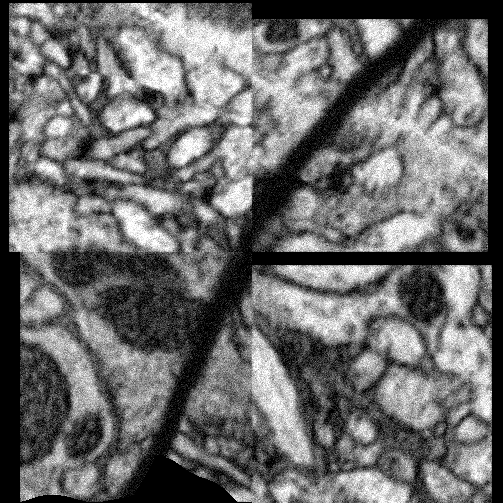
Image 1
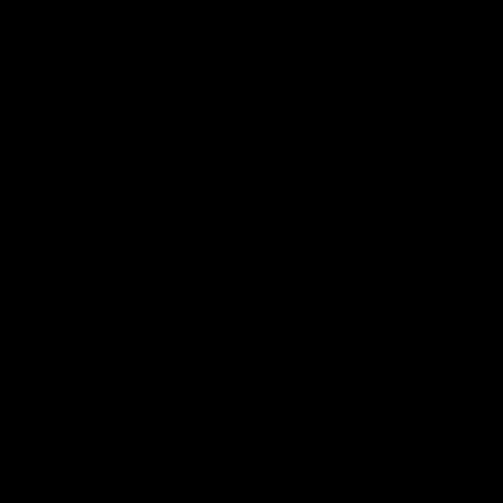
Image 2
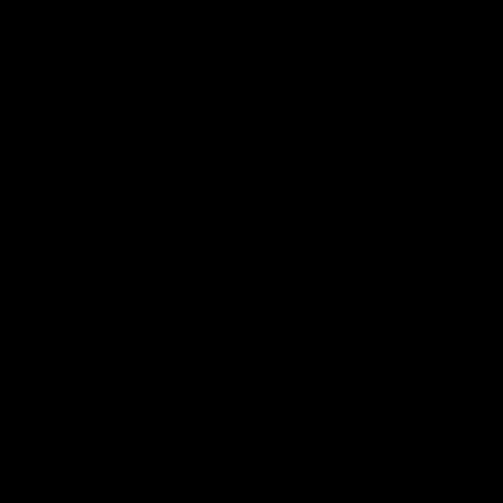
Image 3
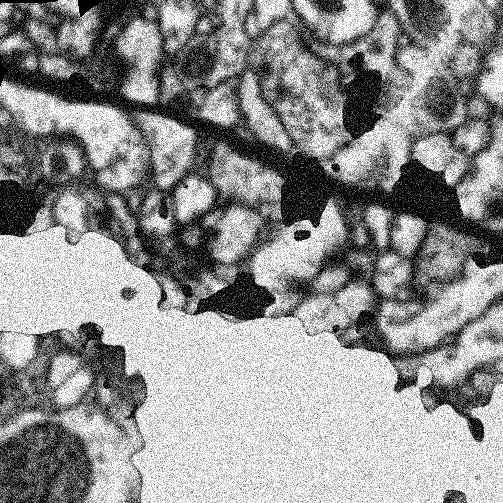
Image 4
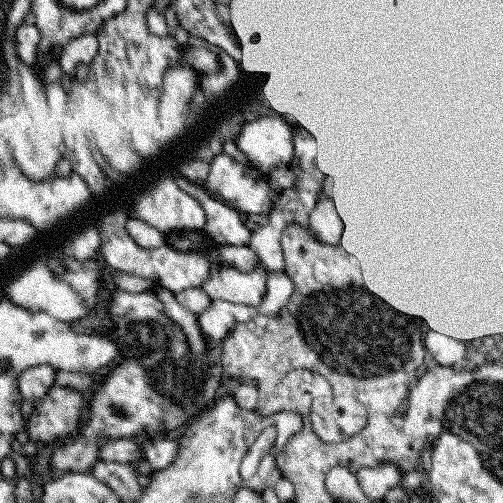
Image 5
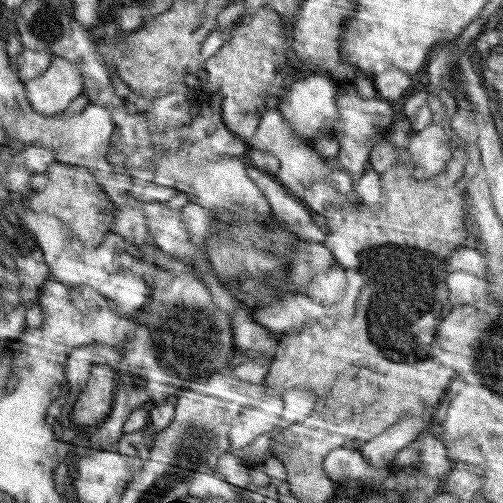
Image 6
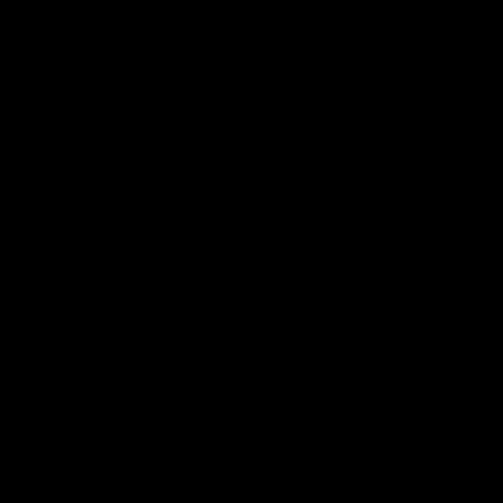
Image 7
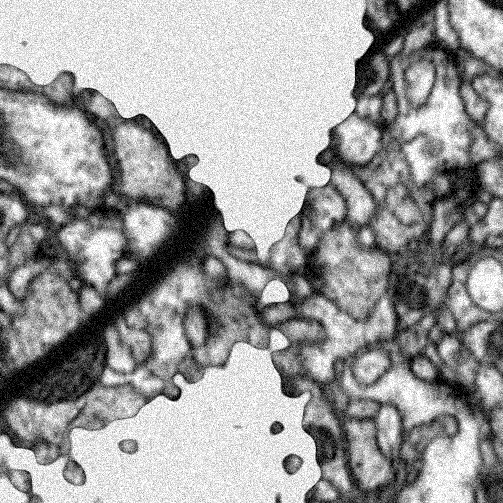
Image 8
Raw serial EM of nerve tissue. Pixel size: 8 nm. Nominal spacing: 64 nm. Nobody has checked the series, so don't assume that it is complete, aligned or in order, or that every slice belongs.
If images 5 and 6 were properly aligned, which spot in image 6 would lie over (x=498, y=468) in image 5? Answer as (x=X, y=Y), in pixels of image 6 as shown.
(x=490, y=381)

